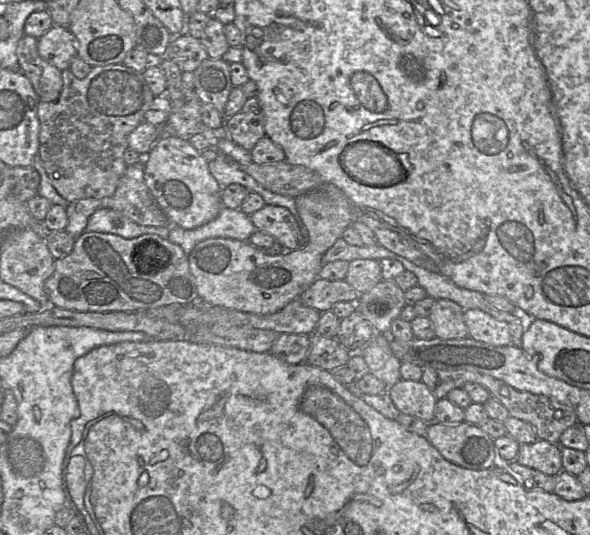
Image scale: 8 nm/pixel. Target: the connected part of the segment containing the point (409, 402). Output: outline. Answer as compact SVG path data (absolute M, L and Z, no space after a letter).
M400 379L389 387L388 394L402 414L415 416L427 424L435 421L437 398L422 381Z

